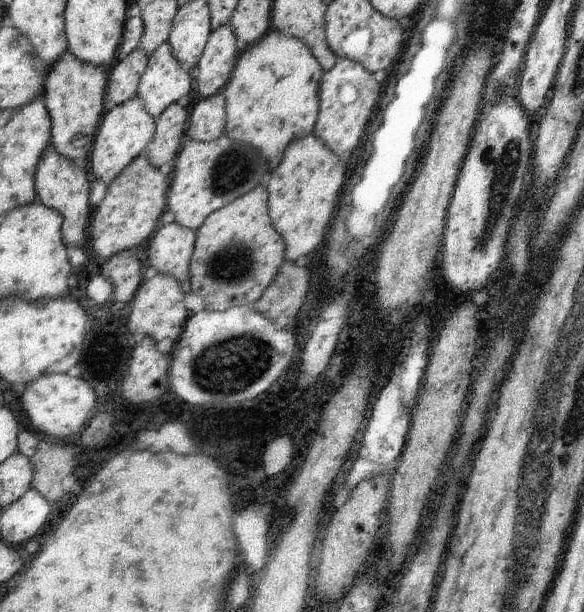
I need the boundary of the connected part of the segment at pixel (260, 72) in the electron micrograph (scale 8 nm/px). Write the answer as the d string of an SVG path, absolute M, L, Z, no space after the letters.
M270 32L269 36L264 36L259 43L255 43L240 56L231 82L223 88L228 100L227 134L233 136L233 140L239 140L241 144L255 146L255 150L259 150L267 160L268 166L277 168L289 143L313 134L317 120L320 119L320 84L324 74L325 70L320 65L320 60L317 60L304 41L282 32Z

